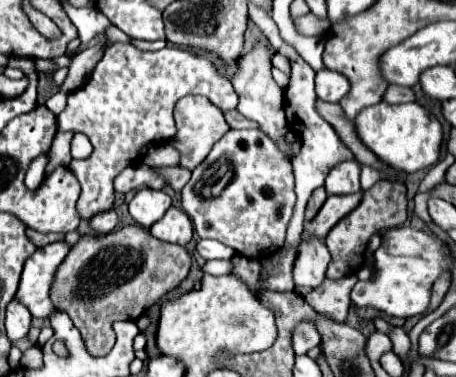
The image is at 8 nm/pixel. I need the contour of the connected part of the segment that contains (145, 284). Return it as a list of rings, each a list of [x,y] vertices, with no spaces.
[[[138,224],[122,226],[110,234],[86,234],[60,264],[52,286],[52,302],[56,310],[70,314],[86,342],[86,350],[98,358],[114,346],[112,322],[138,320],[164,292],[176,288],[188,276],[188,270],[190,254],[184,246],[162,242]]]

